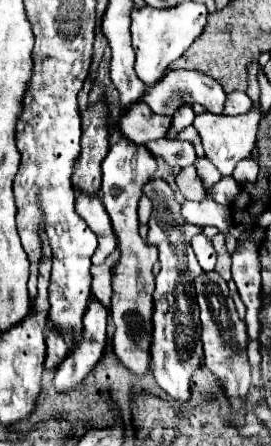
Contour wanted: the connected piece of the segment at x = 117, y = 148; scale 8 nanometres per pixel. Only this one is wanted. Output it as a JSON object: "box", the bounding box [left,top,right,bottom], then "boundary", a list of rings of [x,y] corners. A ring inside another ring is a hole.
{"box":[101,130,157,376],"boundary":[[[119,130],[115,132],[115,142],[109,148],[109,154],[103,158],[103,184],[101,184],[101,202],[111,216],[113,230],[117,232],[119,260],[113,268],[113,352],[119,362],[129,368],[133,374],[143,376],[151,366],[151,336],[153,336],[153,288],[155,276],[151,272],[157,262],[157,246],[145,244],[139,236],[137,204],[143,196],[143,186],[157,172],[155,156],[139,144],[133,144]]]}

